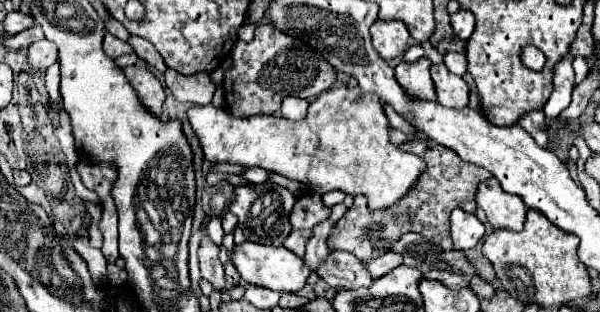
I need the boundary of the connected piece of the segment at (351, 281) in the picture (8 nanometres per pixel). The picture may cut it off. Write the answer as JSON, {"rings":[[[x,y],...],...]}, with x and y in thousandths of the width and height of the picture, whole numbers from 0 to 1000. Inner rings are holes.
{"rings":[[[578,804],[548,811],[542,843],[535,843],[535,856],[532,856],[532,888],[558,933],[612,920],[622,901],[622,888],[618,888],[618,875],[612,875],[608,849]]]}

